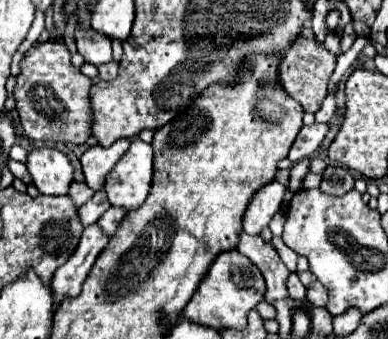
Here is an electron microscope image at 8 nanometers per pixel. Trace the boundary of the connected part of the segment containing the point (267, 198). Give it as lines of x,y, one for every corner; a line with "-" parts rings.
271,181
251,197
251,201
243,213
243,229
249,235
259,235
261,229
269,225
271,217
275,215
275,211
279,209
279,205
283,201
285,191
287,191
285,185

